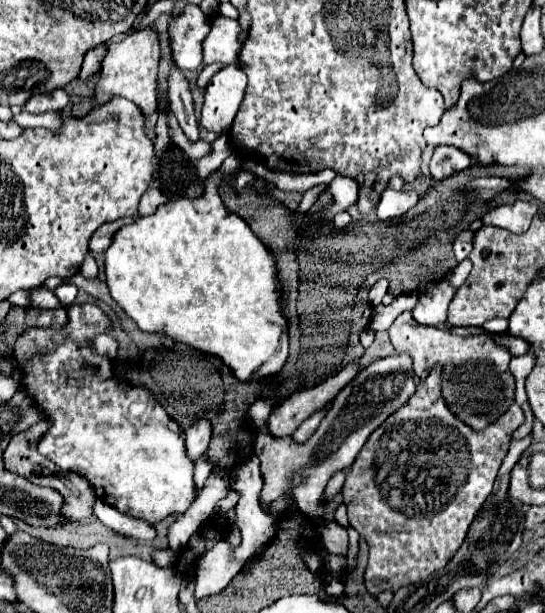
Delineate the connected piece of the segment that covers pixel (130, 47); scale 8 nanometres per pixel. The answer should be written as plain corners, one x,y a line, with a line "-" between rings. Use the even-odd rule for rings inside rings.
151,26
141,30
141,32
131,32
121,42
113,42
109,46
109,52
107,52
107,56
105,56
105,60
101,64
101,70
99,70
99,80
95,84
93,102
73,104
71,114
75,118
83,118
83,116
89,114
93,104
107,104
115,96
123,96
123,98
131,100
141,110
143,116
149,116
149,114
153,114
157,110
157,96
155,96
157,72
159,72
159,40
157,40
157,32

